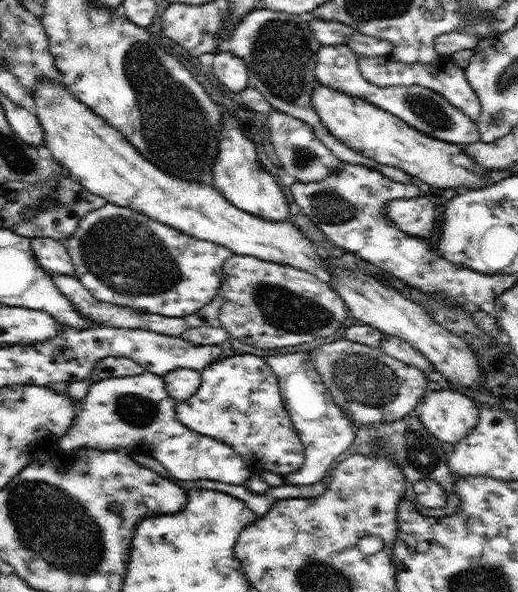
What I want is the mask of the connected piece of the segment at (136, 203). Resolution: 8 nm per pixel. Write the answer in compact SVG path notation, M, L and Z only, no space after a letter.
M39 79L32 98L35 110L37 110L37 118L43 127L43 145L51 151L53 158L60 162L68 174L77 180L83 188L105 198L107 203L132 208L199 240L207 240L226 246L234 254L245 254L269 262L288 264L293 268L300 268L323 278L329 276L324 259L329 255L324 255L325 252L313 245L312 241L303 235L295 223L289 220L281 222L263 220L259 216L253 216L253 214L233 206L211 184L203 184L200 180L183 180L163 172L158 166L143 157L123 133L113 128L104 118L95 114L94 110L82 103L63 84L52 83L49 79Z

